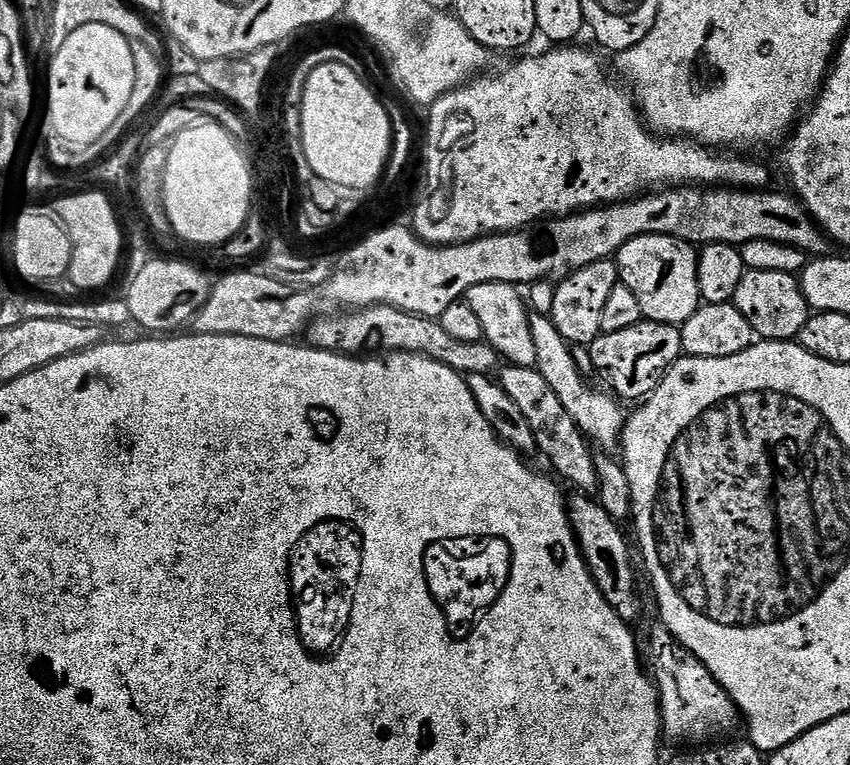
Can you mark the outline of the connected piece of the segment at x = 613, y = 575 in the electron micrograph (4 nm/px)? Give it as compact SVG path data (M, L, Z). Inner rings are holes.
M576 494L573 497L573 500L571 497L570 503L567 505L568 520L572 524L572 533L576 535L576 541L580 544L580 552L584 555L586 566L590 570L602 598L606 598L610 610L614 610L614 614L618 614L618 618L622 618L622 622L626 622L630 626L635 625L635 620L640 616L640 608L636 605L636 572L632 569L634 552L633 549L632 552L628 549L628 540L624 537L623 530L620 529L623 527L614 518L610 518L610 514L606 514L606 510L602 510L602 506L595 499L584 494Z

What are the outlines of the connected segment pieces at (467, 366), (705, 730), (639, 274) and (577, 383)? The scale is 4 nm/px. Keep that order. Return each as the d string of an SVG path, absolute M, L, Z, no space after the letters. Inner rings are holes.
M374 304L370 308L344 310L339 314L341 316L317 315L307 325L307 343L311 347L321 348L324 352L339 352L341 356L355 357L364 353L418 352L421 356L428 356L431 360L437 360L450 366L465 377L470 374L492 376L502 364L502 357L487 342L484 340L458 342L458 338L450 338L450 334L446 334L446 330L436 318L415 316L385 304Z
M653 623L650 630L650 652L654 655L652 660L652 678L660 696L660 725L661 735L665 743L692 744L688 746L700 746L712 741L716 736L728 731L737 719L738 709L736 704L725 692L725 688L717 682L713 675L705 668L705 664L696 658L688 650L674 640L670 630L662 623Z
M639 236L628 240L615 257L620 269L620 283L634 290L634 298L642 306L645 321L681 325L687 322L702 303L698 290L697 249L673 236Z
M532 314L529 315L528 321L530 322L530 334L534 334L535 368L540 371L542 378L546 378L546 382L550 382L550 390L554 390L554 394L558 394L562 406L566 406L566 414L570 414L570 418L574 418L574 422L581 432L597 449L612 450L612 447L615 449L624 434L626 419L625 413L620 413L618 406L620 404L607 391L599 392L598 389L591 388L584 381L584 376L580 373L575 358L572 357L573 349L568 341L562 338L562 334L558 334L551 316Z

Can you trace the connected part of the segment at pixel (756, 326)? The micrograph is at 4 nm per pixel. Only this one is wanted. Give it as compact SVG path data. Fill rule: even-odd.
M774 270L745 271L734 297L736 309L750 322L753 333L760 340L795 341L802 326L806 326L810 309L800 289L799 279L790 272Z

